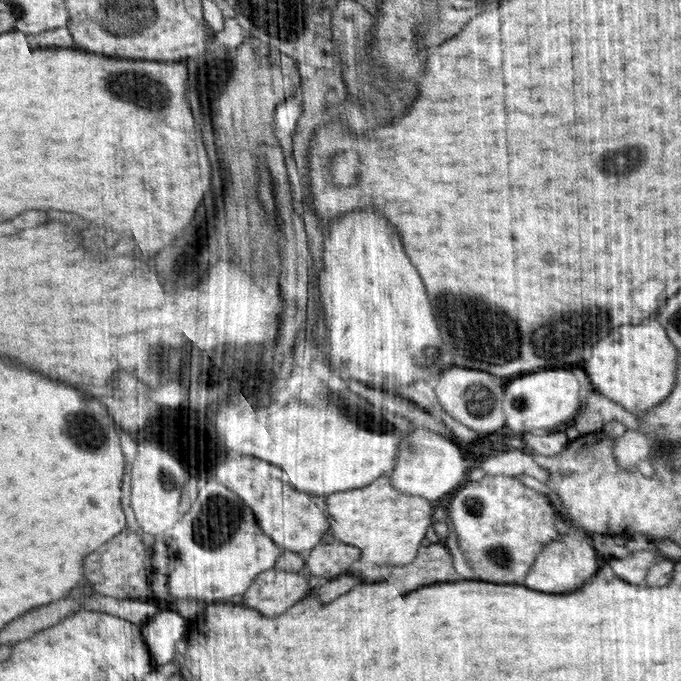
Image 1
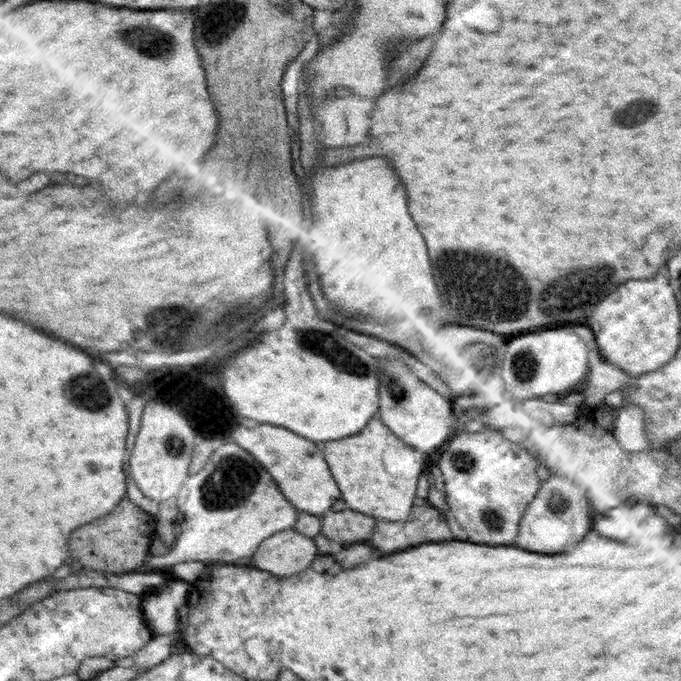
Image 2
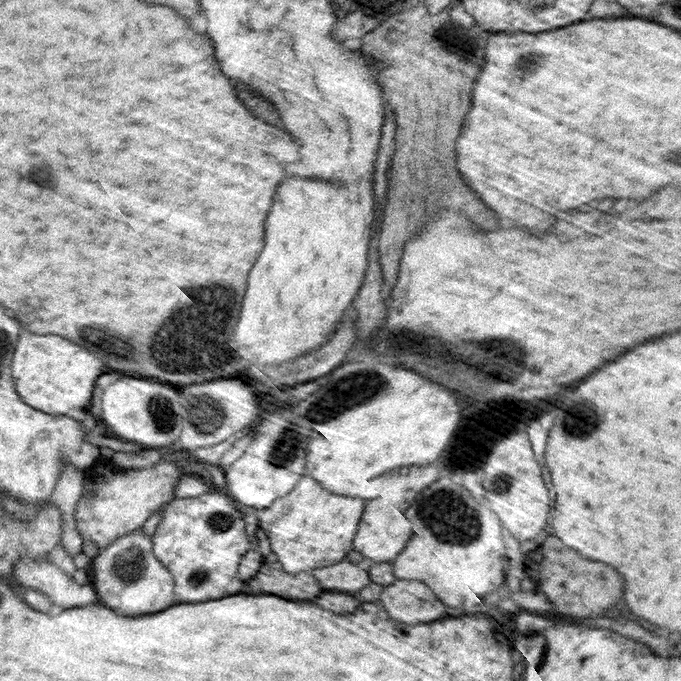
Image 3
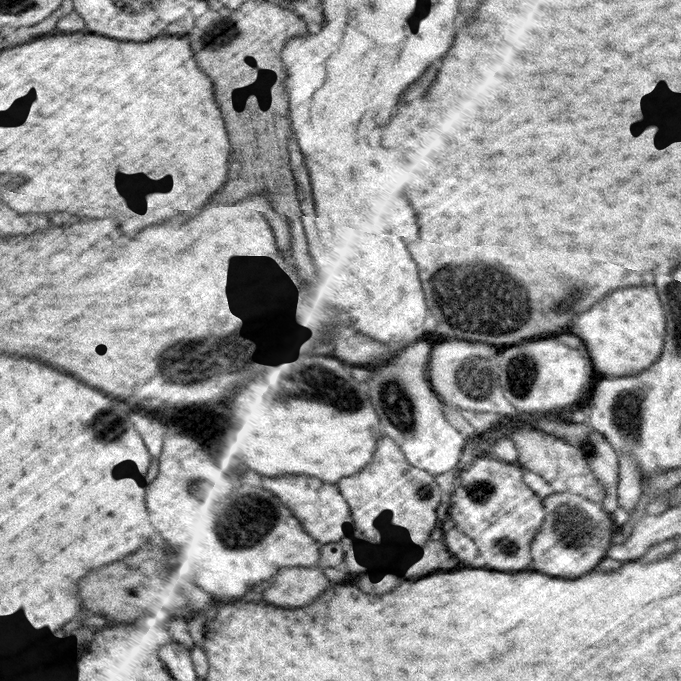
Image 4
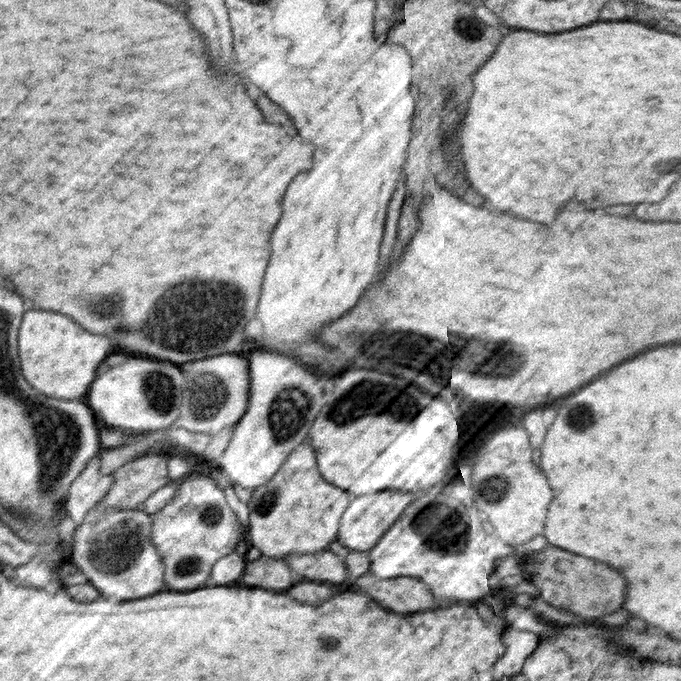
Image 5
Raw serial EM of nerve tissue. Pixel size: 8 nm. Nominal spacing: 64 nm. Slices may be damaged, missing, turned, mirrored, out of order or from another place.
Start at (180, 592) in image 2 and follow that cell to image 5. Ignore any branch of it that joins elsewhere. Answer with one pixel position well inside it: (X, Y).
(520, 645)

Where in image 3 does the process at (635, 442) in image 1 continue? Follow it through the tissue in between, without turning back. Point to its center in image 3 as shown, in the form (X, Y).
(72, 481)

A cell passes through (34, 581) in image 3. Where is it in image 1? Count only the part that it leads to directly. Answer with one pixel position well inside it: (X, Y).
(631, 570)

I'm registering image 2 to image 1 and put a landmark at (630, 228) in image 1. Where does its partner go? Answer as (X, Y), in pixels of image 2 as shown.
(636, 177)

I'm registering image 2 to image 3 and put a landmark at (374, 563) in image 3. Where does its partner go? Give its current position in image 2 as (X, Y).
(319, 510)

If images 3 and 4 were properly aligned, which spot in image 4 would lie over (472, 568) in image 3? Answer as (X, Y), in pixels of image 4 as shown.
(227, 575)

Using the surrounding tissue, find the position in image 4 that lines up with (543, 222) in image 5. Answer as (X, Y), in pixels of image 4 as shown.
(138, 226)

